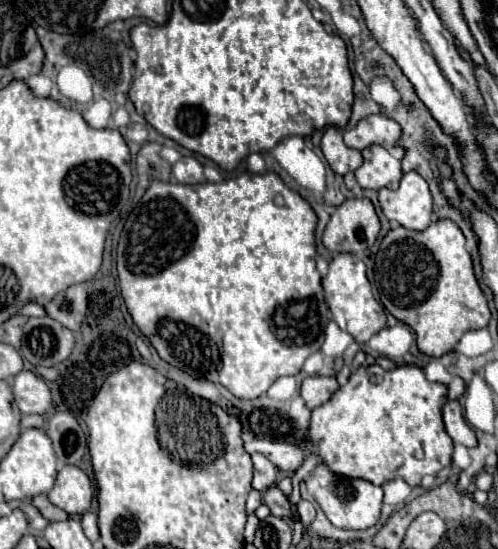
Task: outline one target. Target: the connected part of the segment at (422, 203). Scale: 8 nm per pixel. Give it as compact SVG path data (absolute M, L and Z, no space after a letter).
M415 171L403 175L399 189L381 189L379 203L385 217L405 229L423 231L431 223L431 193L425 179Z

